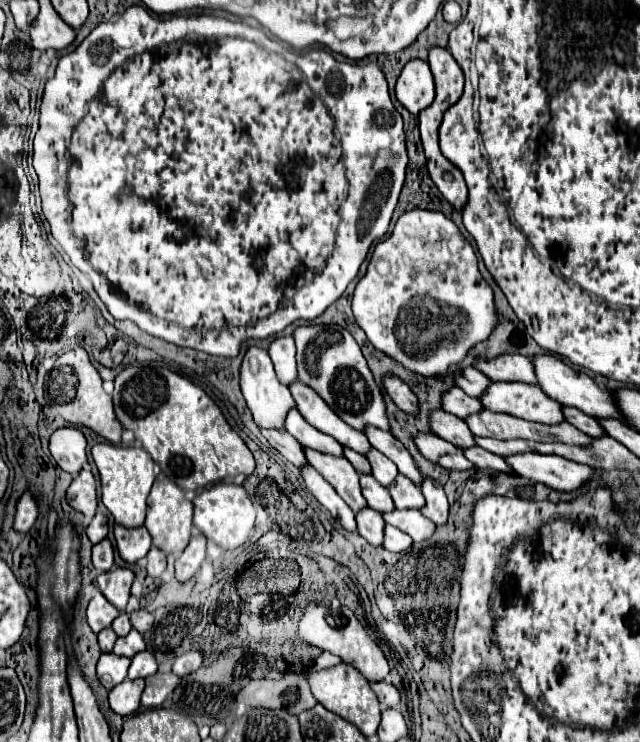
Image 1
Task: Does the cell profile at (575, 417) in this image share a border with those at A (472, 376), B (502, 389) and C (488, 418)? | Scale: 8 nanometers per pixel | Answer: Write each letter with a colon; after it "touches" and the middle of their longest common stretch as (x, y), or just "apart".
A: apart
B: touches (562, 413)
C: touches (578, 428)

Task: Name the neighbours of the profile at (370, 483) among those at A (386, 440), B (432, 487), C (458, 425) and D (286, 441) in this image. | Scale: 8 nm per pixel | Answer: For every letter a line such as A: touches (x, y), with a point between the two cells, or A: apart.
A: apart
B: apart
C: apart
D: apart

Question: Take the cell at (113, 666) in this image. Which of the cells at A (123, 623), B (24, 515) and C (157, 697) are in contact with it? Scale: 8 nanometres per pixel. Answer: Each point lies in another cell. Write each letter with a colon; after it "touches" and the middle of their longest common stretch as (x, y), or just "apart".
A: apart
B: apart
C: apart

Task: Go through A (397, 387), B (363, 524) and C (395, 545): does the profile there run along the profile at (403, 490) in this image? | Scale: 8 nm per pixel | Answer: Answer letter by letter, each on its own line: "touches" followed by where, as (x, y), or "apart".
A: apart
B: apart
C: apart

